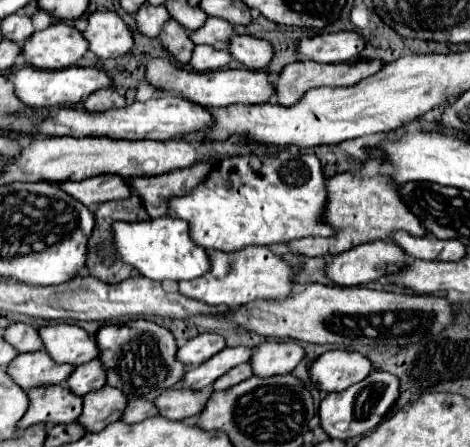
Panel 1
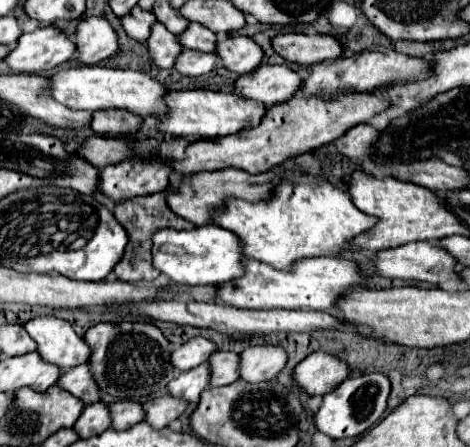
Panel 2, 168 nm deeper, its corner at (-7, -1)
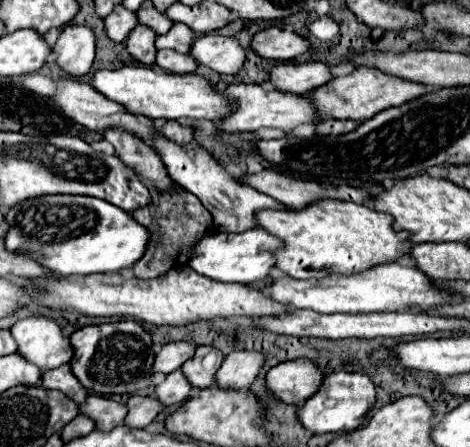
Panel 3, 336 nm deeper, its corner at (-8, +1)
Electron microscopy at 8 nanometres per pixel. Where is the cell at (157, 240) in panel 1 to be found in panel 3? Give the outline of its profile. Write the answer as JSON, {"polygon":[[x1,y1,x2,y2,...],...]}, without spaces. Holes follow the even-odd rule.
{"polygon":[[262,227,248,229,244,233,212,233,196,241,192,247,192,257,186,261,188,267,192,267,196,273,210,277,214,281,222,283,254,283,260,279,266,279,270,269,274,267,274,257,272,251,278,249,282,243,266,233]]}

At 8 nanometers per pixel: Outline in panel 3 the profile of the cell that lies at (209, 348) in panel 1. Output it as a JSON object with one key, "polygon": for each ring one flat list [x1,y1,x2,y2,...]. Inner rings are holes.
{"polygon":[[192,341,166,343,162,347,162,351,156,355,154,371,158,371,158,373,172,373,172,371,180,369,184,365,184,361,188,361,188,357,192,357,194,351,196,351,196,345]]}

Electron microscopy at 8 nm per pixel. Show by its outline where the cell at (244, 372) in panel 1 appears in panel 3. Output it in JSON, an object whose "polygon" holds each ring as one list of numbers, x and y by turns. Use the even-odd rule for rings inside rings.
{"polygon":[[202,345,196,349,194,357,182,365,186,379,198,389,212,387,216,383,216,373,224,361,224,353,216,347]]}

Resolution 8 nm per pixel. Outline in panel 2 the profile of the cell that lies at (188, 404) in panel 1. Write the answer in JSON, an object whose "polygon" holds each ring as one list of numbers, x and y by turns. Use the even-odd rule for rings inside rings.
{"polygon":[[169,395,149,399,143,403,145,411,145,423,149,423,153,429,163,429,169,421,177,419,187,409,187,403,183,399,171,399]]}

